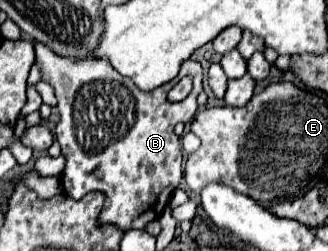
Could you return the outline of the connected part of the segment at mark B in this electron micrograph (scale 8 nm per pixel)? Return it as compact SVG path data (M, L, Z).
M34 42L34 50L42 80L52 84L58 100L60 122L56 126L56 138L66 156L66 168L62 172L64 192L80 200L86 192L100 190L106 194L102 222L114 222L124 232L144 230L149 222L159 218L170 195L179 187L184 156L174 126L182 122L182 118L196 114L196 98L202 92L204 78L200 62L184 60L178 80L190 74L194 88L186 100L170 102L168 90L176 80L152 92L140 92L140 88L126 76L120 76L108 60L60 58L38 42Z

